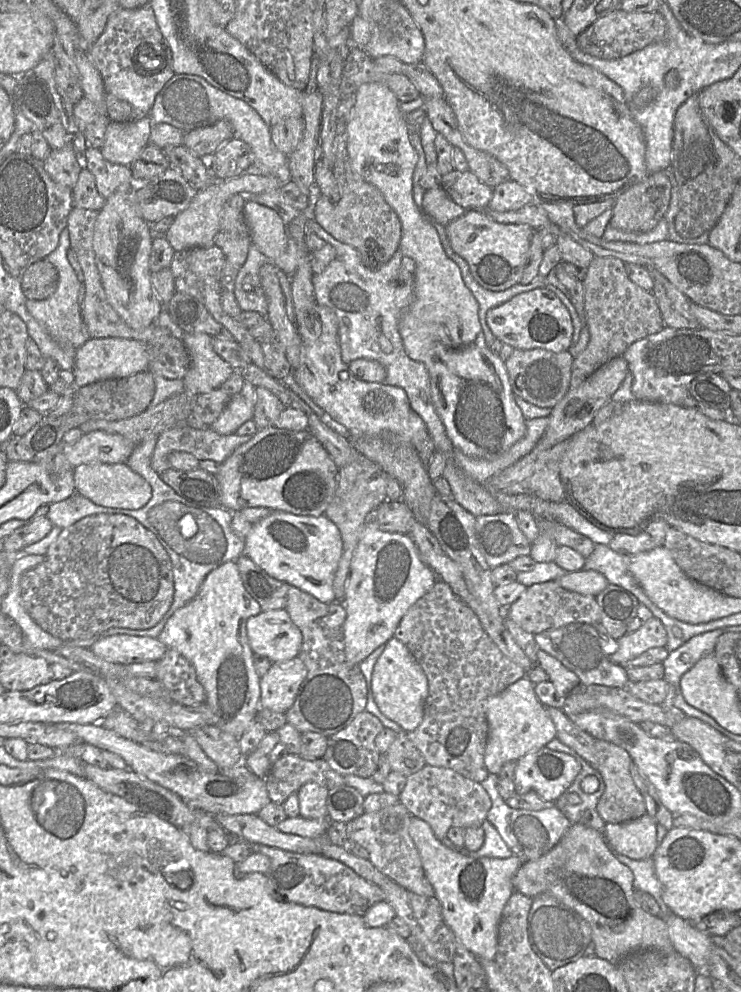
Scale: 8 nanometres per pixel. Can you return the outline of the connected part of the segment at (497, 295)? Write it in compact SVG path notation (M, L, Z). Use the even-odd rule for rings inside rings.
M429 218L429 222L435 227L446 255L458 265L464 284L472 292L473 296L479 304L479 321L484 333L486 345L489 347L492 345L495 336L491 332L486 322L487 311L493 307L505 303L515 295L522 292L526 292L535 288L546 288L545 279L538 276L528 284L517 283L503 291L488 290L477 283L470 272L467 262L453 251L447 236L445 226L437 223L432 218Z

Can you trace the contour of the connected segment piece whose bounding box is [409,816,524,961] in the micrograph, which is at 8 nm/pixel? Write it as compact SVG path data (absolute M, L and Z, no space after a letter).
M415 816L411 817L409 834L419 852L424 874L434 889L434 896L441 903L443 919L447 926L460 944L477 959L495 960L502 911L514 892L512 879L524 860L516 855L508 858L470 857L464 854L464 849L448 848L435 836L427 822Z

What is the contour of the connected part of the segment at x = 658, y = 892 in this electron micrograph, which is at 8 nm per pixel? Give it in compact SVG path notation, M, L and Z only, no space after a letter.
M609 841L606 846L613 856L633 873L634 890L647 892L656 899L660 906L660 917L665 918L671 914L672 911L662 898L663 886L656 875L653 858L650 857L641 860L630 859L622 854L618 854Z

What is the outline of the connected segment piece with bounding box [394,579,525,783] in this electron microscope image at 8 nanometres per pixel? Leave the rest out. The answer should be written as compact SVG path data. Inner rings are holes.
M437 579L433 587L409 608L395 630L394 638L407 646L428 679L428 696L422 722L415 730L407 733L408 738L421 752L426 764L452 769L481 783L489 774L484 763L488 737L486 700L524 678L525 670L499 650L474 611L441 579Z

